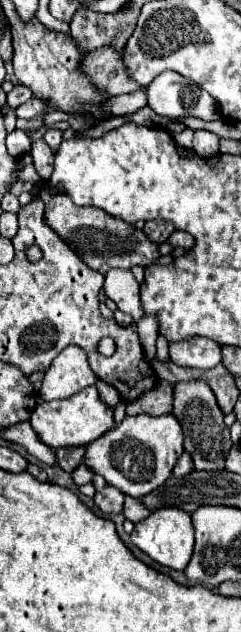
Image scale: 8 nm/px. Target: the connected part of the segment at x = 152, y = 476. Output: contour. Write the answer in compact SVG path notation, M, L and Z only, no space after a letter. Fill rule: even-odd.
M135 415L125 417L123 423L119 423L115 429L111 429L103 437L87 445L85 463L97 475L103 475L107 485L113 485L125 495L137 499L151 493L171 477L173 467L181 453L183 453L183 431L173 415L161 415L161 417Z

